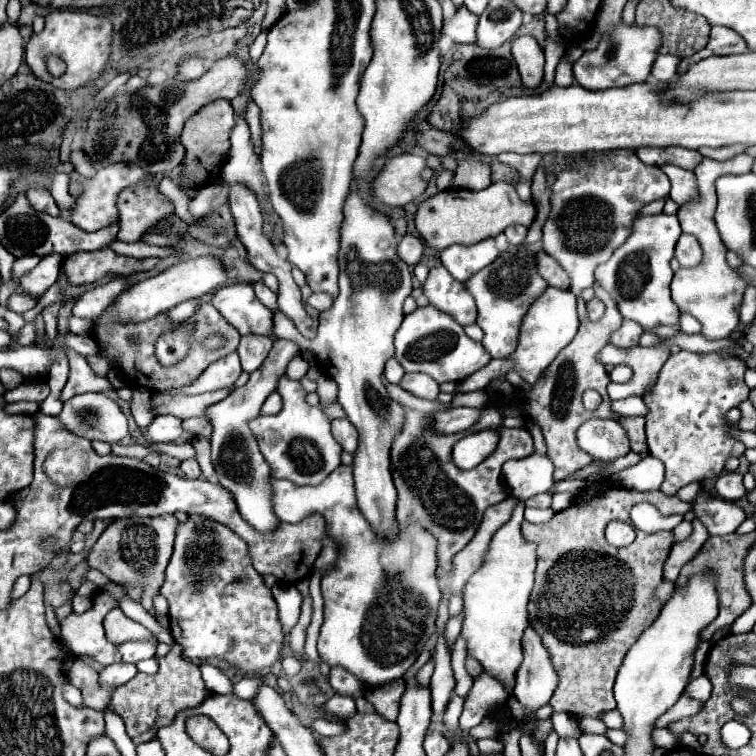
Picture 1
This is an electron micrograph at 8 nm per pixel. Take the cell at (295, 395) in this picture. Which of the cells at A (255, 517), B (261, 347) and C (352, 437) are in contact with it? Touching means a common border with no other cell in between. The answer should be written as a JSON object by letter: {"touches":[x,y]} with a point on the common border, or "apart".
{"A":{"touches":[258,445]},"B":"apart","C":{"touches":[334,437]}}

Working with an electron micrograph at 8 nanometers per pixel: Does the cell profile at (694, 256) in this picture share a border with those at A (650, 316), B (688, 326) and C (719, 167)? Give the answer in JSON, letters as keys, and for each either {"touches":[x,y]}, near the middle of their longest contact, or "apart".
{"A":{"touches":[675,244]},"B":"apart","C":{"touches":[700,248]}}

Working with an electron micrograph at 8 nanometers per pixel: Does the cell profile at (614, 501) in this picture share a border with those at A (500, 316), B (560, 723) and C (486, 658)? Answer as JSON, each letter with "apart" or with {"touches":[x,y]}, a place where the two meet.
{"A":"apart","B":{"touches":[566,712]},"C":{"touches":[535,554]}}

